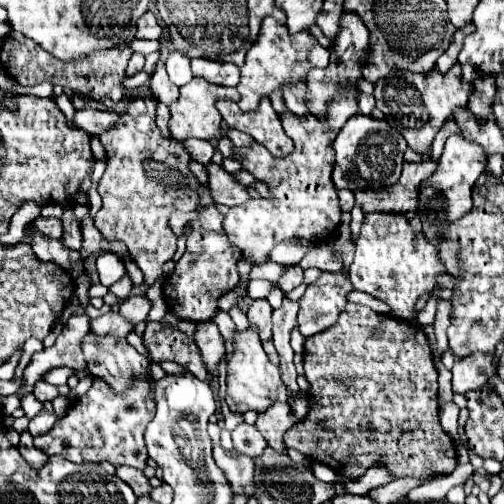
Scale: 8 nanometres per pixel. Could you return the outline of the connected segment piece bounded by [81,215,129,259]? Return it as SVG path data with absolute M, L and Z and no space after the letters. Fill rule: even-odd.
M87 215L81 221L81 233L83 233L83 247L81 247L81 255L83 259L93 255L93 253L103 253L103 251L115 251L117 255L121 255L123 259L129 257L127 247L123 243L109 243L105 241L105 237L99 233L99 229L93 225L93 217Z

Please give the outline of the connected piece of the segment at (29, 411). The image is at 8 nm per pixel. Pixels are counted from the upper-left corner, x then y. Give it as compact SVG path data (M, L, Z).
M25 395L25 397L21 399L21 407L23 407L23 411L25 411L25 417L29 417L29 419L33 419L37 413L43 411L43 403L37 401L35 395Z

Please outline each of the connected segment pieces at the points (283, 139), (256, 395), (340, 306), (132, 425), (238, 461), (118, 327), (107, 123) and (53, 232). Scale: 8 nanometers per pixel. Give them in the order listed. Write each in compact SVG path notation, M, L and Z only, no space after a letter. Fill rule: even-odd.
M263 97L257 111L243 113L235 101L217 101L217 109L223 115L227 127L239 129L251 135L257 143L265 145L273 157L287 157L293 153L293 141L281 127L281 117L271 107L271 101Z
M249 327L245 331L237 331L233 339L235 355L227 355L227 405L233 413L265 413L275 401L287 399L287 389L281 381L279 369L269 361L267 353L263 351L263 345L259 341L259 335L255 333L255 327Z
M323 273L315 283L311 283L305 291L305 295L299 299L299 315L297 315L297 325L299 325L299 331L305 335L305 337L311 337L323 329L329 329L331 325L335 325L335 321L339 319L339 313L345 309L347 305L347 299L345 295L353 289L351 281L345 279L341 273Z
M93 379L91 389L75 399L65 417L59 419L51 431L37 437L37 447L47 455L61 455L73 463L111 463L115 467L127 465L143 469L147 463L147 449L143 433L147 423L155 417L155 401L149 397L149 385L135 381L125 393L113 393L105 381Z
M220 445L213 447L213 458L219 465L219 469L225 473L225 477L231 481L231 489L235 489L237 495L255 495L257 483L255 483L255 463L247 455L239 455L235 451L225 451Z
M113 311L91 321L91 333L95 333L97 337L111 335L111 337L117 337L117 339L125 339L129 331L133 331L133 325L127 323L119 313L113 313Z
M85 107L75 113L75 125L93 135L101 135L103 131L111 129L111 125L119 121L119 117L121 113L115 113L115 111L97 111L93 107Z
M57 217L35 219L31 223L31 231L47 235L47 237L53 237L53 239L61 239L61 219L57 219Z

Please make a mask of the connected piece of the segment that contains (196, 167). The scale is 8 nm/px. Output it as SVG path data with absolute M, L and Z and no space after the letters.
M192 160L190 163L190 170L198 178L200 184L202 184L205 188L207 188L208 187L208 171L206 166L202 166L202 165L203 164Z

